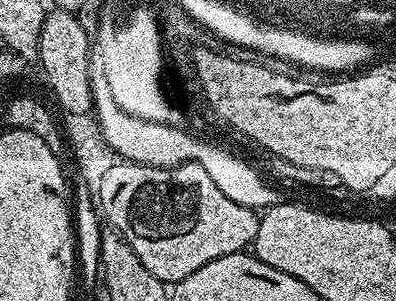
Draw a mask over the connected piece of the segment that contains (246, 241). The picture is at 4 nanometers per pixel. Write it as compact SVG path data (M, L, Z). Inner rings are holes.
M115 161L102 177L98 205L111 228L120 232L142 265L167 285L175 285L190 273L202 269L218 257L241 254L256 241L260 215L255 210L230 200L216 186L202 164L179 163L176 167L155 167L127 161Z

